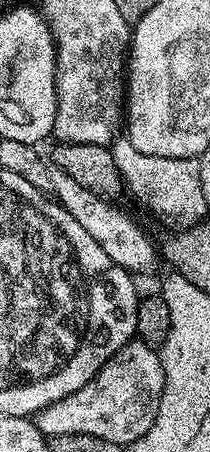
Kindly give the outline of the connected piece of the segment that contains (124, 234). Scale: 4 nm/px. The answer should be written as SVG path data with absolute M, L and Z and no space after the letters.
M52 170L51 191L54 198L64 207L65 210L84 227L85 233L105 249L105 253L114 263L121 265L126 271L132 273L147 273L152 270L157 259L157 243L154 243L149 236L143 232L143 227L127 211L114 207L114 202L108 201L102 195L94 195L89 189L77 185L73 177L69 177L63 171Z

